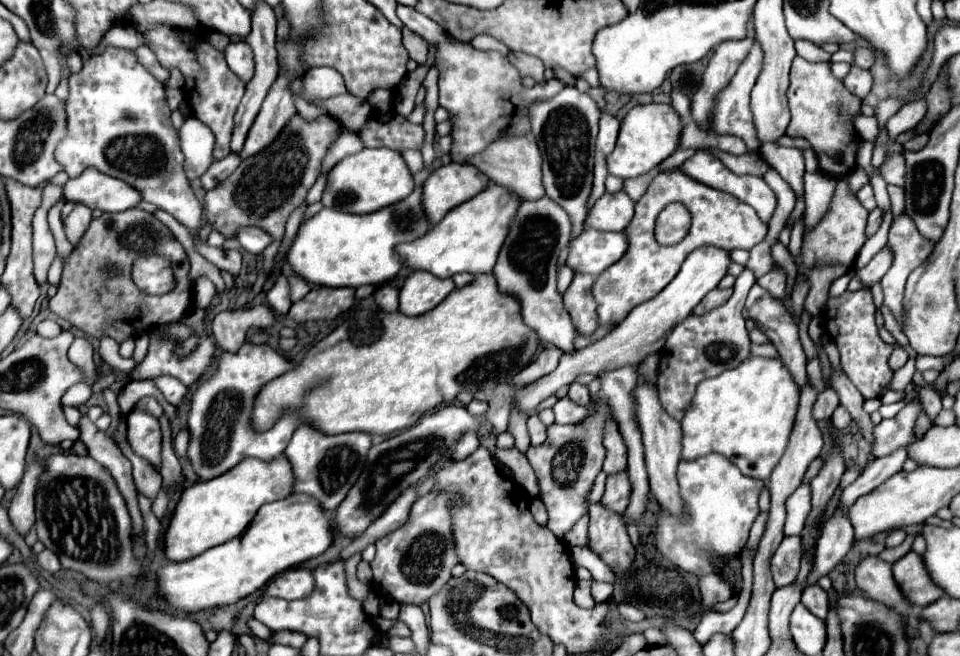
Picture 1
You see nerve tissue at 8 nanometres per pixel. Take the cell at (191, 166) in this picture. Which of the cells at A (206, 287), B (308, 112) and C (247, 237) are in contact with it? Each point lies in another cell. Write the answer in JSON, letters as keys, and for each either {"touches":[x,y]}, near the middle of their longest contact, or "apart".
{"A":"apart","B":"apart","C":"apart"}

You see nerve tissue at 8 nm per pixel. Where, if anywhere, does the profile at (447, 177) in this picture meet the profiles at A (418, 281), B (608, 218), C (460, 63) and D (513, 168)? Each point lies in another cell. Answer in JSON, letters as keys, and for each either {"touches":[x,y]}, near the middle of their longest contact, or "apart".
{"A":"apart","B":"apart","C":{"touches":[458,162]},"D":{"touches":[480,171]}}

